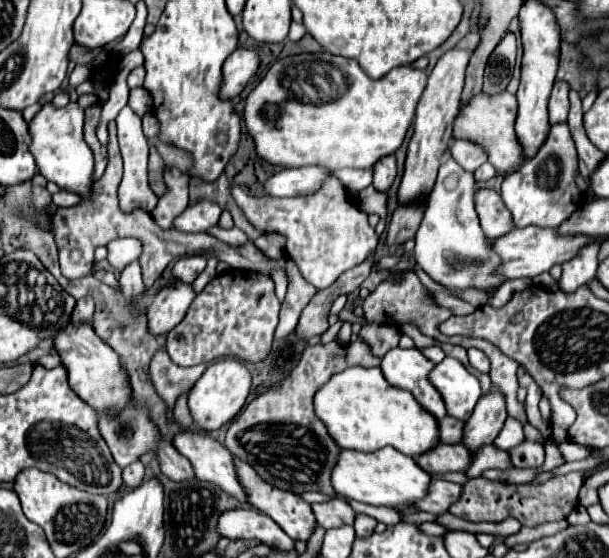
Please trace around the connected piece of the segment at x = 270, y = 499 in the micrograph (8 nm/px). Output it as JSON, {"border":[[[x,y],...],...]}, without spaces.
{"border":[[[234,457],[234,465],[236,465],[236,475],[238,475],[238,481],[242,483],[242,489],[246,493],[246,501],[256,507],[258,511],[266,513],[268,517],[272,517],[294,541],[308,541],[316,529],[316,517],[312,513],[312,505],[306,503],[300,495],[292,493],[292,491],[282,491],[270,483],[266,483],[262,477],[258,477],[258,473],[248,465],[244,463],[242,459]]]}

